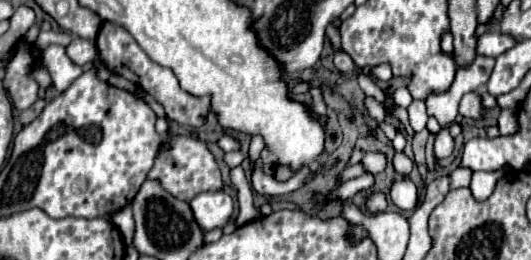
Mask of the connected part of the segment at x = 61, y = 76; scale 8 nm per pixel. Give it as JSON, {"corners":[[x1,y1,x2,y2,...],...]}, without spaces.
{"corners":[[47,46,41,54,41,62,45,64,45,68,49,70,51,74,51,80,53,80,53,86,63,92,71,86,71,82,83,74,83,68,75,66,67,52,65,52,65,46]]}

